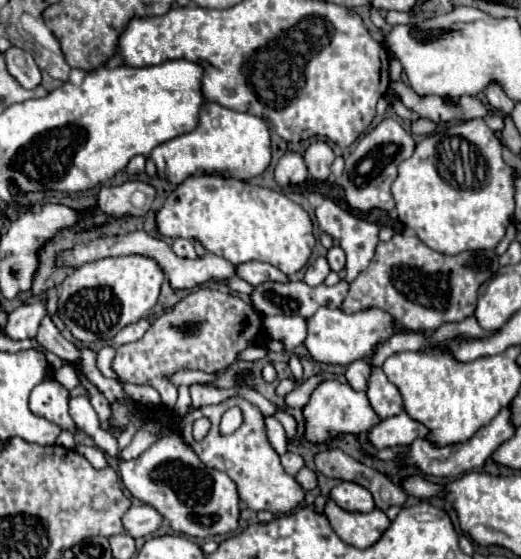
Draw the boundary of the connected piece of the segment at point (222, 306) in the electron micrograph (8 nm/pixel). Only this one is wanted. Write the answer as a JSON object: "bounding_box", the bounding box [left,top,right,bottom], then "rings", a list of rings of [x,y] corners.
{"bounding_box":[114,288,284,406],"rings":[[[200,288],[182,298],[170,312],[158,316],[150,330],[136,342],[118,346],[114,370],[132,384],[150,384],[162,396],[162,404],[174,406],[178,392],[164,376],[178,370],[218,372],[238,360],[238,354],[250,346],[264,344],[272,352],[284,352],[284,342],[264,334],[262,316],[240,296],[220,290]]]}

